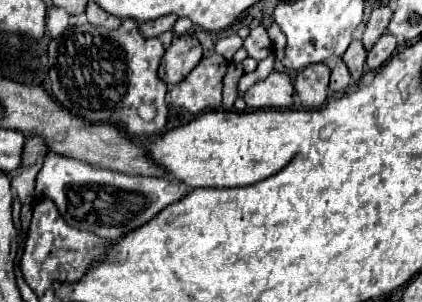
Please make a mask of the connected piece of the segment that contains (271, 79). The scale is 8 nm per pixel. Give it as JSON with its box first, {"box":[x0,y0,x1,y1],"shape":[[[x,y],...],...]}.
{"box":[242,71,294,109],"shape":[[[272,71],[264,81],[256,81],[242,99],[250,109],[290,109],[294,103],[294,85],[284,71]]]}

